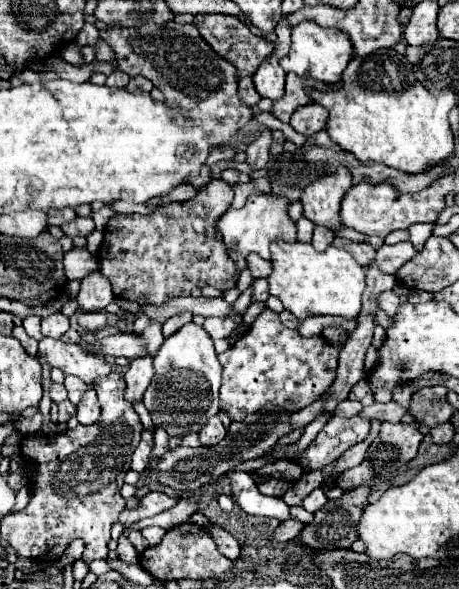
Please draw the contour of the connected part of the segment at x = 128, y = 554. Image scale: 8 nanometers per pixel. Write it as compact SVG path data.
M122 535L122 537L118 539L118 549L116 549L116 553L118 553L118 559L122 559L122 561L126 561L126 563L136 563L136 561L138 561L138 553L132 543L128 541L126 535Z

